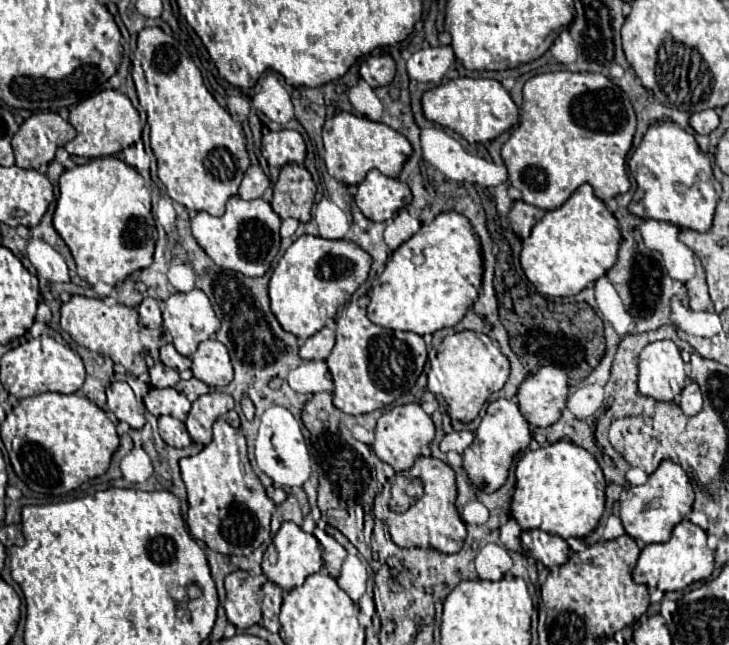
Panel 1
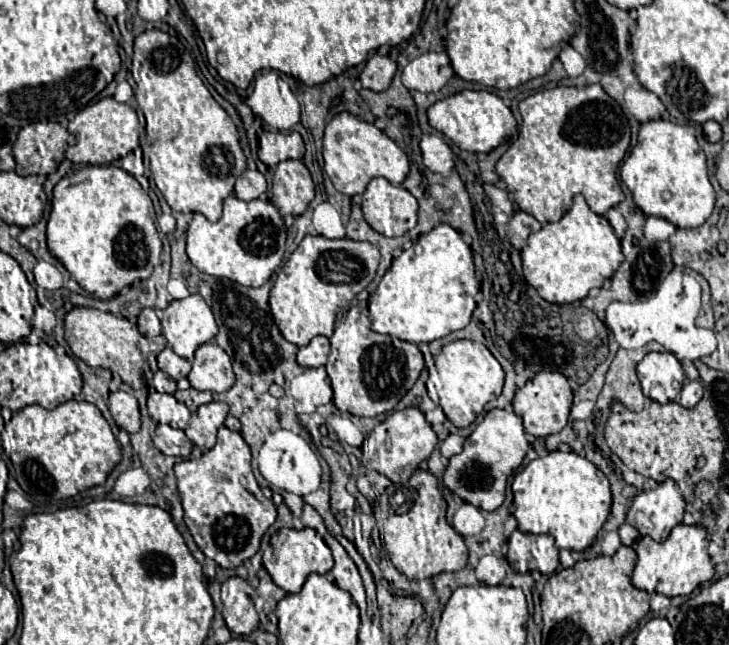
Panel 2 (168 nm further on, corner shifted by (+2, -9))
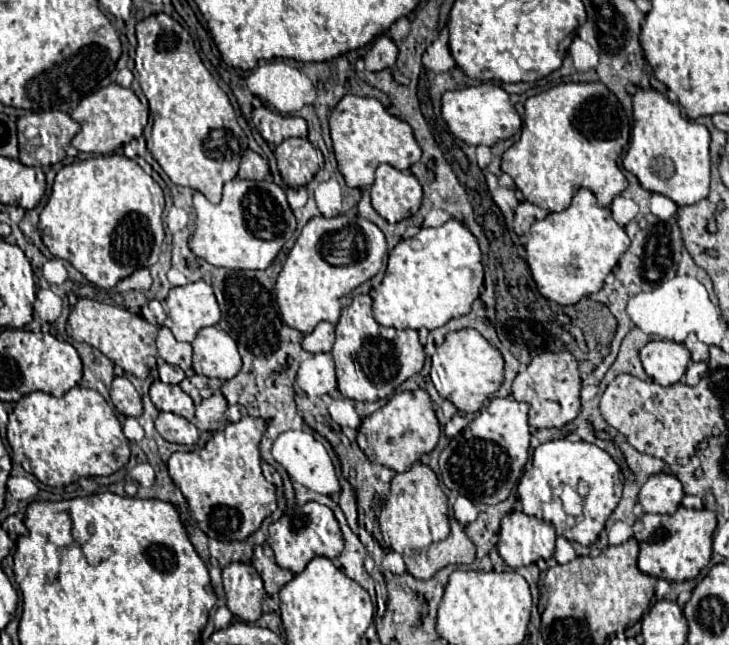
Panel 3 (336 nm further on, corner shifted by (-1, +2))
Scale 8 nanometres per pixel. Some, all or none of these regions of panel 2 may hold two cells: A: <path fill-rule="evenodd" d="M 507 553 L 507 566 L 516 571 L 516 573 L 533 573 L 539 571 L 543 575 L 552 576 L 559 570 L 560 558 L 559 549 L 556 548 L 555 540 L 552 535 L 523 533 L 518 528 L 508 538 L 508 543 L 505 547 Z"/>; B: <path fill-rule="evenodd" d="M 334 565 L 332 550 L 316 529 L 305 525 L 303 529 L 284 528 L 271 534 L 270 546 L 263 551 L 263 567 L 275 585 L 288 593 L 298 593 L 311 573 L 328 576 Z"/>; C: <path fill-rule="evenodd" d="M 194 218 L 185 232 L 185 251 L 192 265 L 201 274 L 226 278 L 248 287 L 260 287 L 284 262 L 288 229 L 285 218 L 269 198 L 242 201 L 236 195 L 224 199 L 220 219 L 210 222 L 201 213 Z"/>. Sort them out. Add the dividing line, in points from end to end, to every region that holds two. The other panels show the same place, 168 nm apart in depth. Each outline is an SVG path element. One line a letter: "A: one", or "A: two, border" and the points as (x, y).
A: one
B: one
C: one

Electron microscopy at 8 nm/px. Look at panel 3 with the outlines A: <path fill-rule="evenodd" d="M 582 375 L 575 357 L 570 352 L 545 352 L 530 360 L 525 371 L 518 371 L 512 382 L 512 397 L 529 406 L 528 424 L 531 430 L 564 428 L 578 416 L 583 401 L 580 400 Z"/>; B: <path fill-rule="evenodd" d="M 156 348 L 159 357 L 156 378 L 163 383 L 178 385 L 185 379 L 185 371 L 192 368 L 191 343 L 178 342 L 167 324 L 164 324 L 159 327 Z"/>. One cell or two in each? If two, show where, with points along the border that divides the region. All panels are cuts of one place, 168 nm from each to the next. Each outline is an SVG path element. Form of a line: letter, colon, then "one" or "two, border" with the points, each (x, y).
A: one
B: two, border (159, 360), (178, 365), (184, 371)

